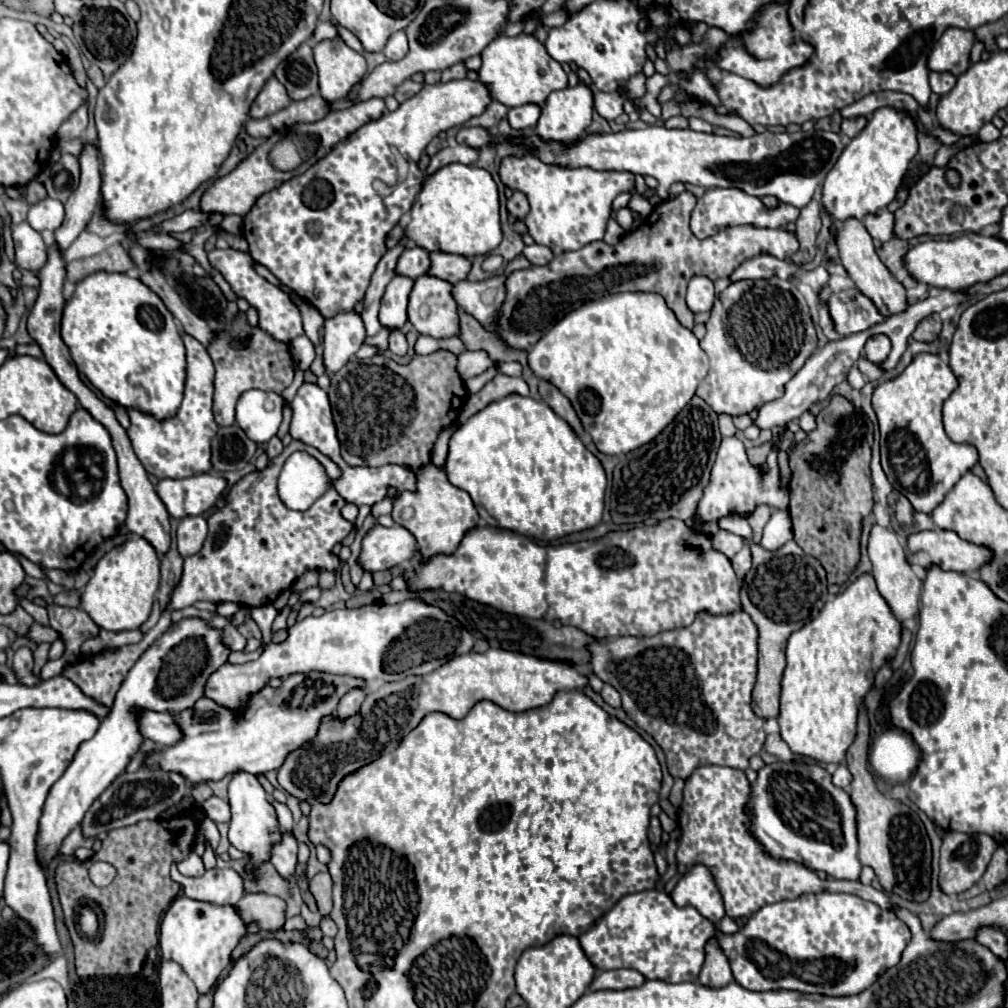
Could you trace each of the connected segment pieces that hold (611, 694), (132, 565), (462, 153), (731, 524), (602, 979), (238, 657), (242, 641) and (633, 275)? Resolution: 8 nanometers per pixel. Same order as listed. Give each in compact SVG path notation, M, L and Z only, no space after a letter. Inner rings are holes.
M604 684L604 688L602 688L602 698L610 704L610 706L620 706L620 694L618 694L618 690L614 688L614 686L610 686L610 684Z
M132 538L122 546L112 548L96 564L90 582L80 596L80 608L96 622L96 626L122 632L140 628L152 610L154 594L160 582L160 560L156 550L144 538Z
M456 144L456 146L448 146L444 150L440 150L438 154L434 154L430 158L430 166L426 170L426 174L434 174L438 168L446 166L446 164L454 164L454 162L460 162L460 164L472 164L478 160L478 152L474 148L468 148L468 146L462 146L462 144Z
M730 514L728 518L722 518L722 520L718 522L718 526L724 528L724 530L728 530L728 532L740 534L740 536L748 536L748 534L752 534L750 524L748 524L746 518L740 516L740 514Z
M628 968L604 970L592 980L590 990L606 990L606 988L608 990L626 990L626 988L642 986L644 982L646 982L646 978L636 970L628 970Z
M262 644L258 650L255 652L232 652L230 656L228 656L228 662L230 664L244 664L244 662L250 662L250 660L256 660L263 652L264 645Z
M228 628L226 630L224 642L230 646L230 650L242 650L246 646L246 638L236 628Z
M682 192L674 200L664 200L654 208L654 212L640 224L636 230L626 232L624 238L616 246L608 246L606 242L592 242L584 246L582 250L576 252L566 252L556 256L548 266L532 266L528 270L514 270L506 278L506 300L500 308L500 314L496 316L496 334L498 338L512 350L530 350L556 322L562 320L568 312L576 310L580 304L586 304L590 300L602 298L606 294L616 294L616 292L630 292L630 290L640 290L640 292L656 292L666 300L666 306L676 314L678 322L692 330L694 328L694 314L688 310L684 302L686 286L690 278L694 276L706 276L710 280L730 276L744 260L758 256L758 254L770 254L780 260L788 260L796 250L798 250L798 240L794 234L788 230L772 230L772 228L756 228L756 226L734 226L726 228L724 232L718 232L716 236L710 238L696 238L690 232L690 212L696 204L696 198L690 192Z

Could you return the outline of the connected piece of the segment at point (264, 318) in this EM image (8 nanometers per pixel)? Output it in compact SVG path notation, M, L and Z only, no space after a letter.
M214 248L210 254L210 264L214 268L218 268L222 272L222 276L226 278L226 282L230 284L232 292L240 298L246 298L250 302L250 306L254 306L260 314L260 326L272 334L276 340L280 342L290 342L294 340L296 336L304 334L302 330L302 318L300 318L300 310L296 308L296 304L290 300L290 296L282 290L278 290L274 284L266 282L262 276L258 276L254 272L254 260L250 258L250 254L246 252L240 252L240 250L234 250L234 248L228 248L228 250L218 250Z

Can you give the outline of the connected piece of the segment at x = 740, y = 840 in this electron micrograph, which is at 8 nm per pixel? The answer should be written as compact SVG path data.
M702 766L694 770L694 774L686 780L684 802L678 814L682 838L676 852L676 860L680 872L666 883L664 891L667 894L672 892L678 878L692 864L706 864L718 882L726 914L732 918L742 918L742 916L748 918L764 904L794 900L808 892L846 892L870 900L880 908L886 910L890 908L888 896L880 890L874 890L872 886L864 886L856 880L854 882L834 880L834 878L820 880L816 872L808 870L802 864L770 858L748 832L750 818L744 812L748 796L750 796L750 782L742 770L724 768L724 766Z

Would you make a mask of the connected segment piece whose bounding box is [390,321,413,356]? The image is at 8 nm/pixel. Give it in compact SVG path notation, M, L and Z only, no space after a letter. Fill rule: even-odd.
M407 321L404 328L400 328L400 330L392 330L392 334L390 334L390 352L398 354L398 356L404 356L404 354L408 352L408 342L406 342L404 334L406 334L408 330L412 330L412 328L412 324Z

